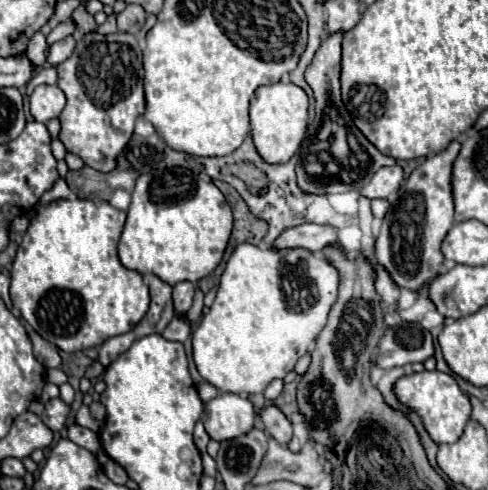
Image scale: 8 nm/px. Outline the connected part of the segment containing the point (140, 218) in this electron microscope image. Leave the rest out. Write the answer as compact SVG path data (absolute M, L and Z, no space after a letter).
M176 166L164 172L138 176L124 232L118 244L118 256L126 268L136 270L140 274L156 274L170 286L184 280L198 282L220 264L230 238L230 230L232 230L232 210L224 194L214 186L214 182L196 176L188 168Z

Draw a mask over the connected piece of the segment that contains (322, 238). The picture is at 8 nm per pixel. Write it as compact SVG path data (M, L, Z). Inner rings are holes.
M300 224L294 228L286 228L272 242L274 250L282 248L306 248L312 252L320 252L328 244L336 244L338 236L332 228L320 224Z

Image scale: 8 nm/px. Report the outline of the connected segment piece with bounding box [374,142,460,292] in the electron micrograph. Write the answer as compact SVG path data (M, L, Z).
M452 142L446 150L432 154L420 164L410 178L400 186L392 210L386 212L382 228L376 236L374 256L378 264L390 274L396 286L418 292L426 282L440 274L444 256L440 244L446 238L454 222L454 200L452 200L452 162L458 156L460 144Z

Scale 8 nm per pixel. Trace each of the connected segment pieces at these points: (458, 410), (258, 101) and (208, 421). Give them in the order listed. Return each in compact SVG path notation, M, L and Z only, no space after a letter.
M424 370L420 374L410 374L410 376L400 378L394 384L394 392L404 406L412 408L422 418L422 422L434 442L450 444L462 436L464 426L470 420L472 406L470 406L468 394L460 390L460 386L452 374L438 372L438 370L432 370L432 372Z
M274 82L256 88L254 98L250 100L250 124L252 124L252 138L260 156L270 164L288 162L296 154L306 136L308 126L306 92L292 82Z
M218 394L206 402L202 412L202 424L212 440L238 438L252 430L254 408L252 402L240 394Z

